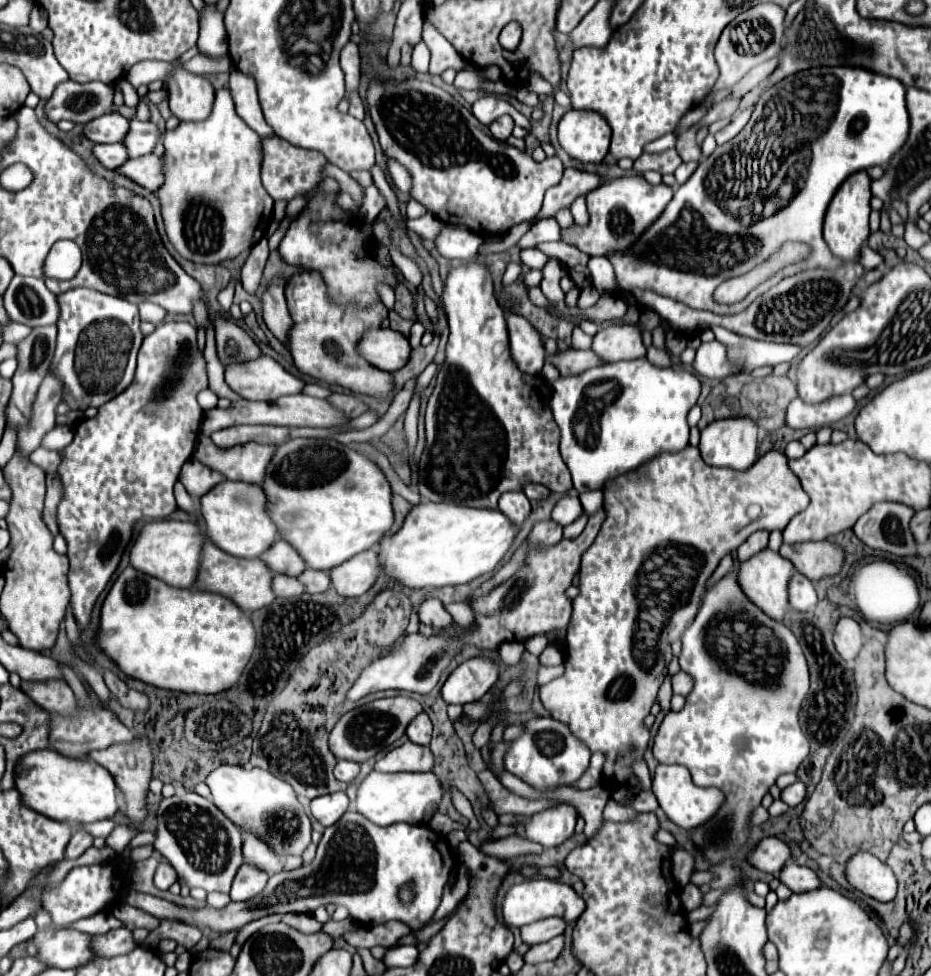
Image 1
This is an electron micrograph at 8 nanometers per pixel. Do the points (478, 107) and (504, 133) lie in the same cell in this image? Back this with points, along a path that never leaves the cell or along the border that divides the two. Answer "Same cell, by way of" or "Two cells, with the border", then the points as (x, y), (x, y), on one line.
Two cells, with the border (487, 128), (496, 119), (507, 114), (512, 117), (515, 124)

